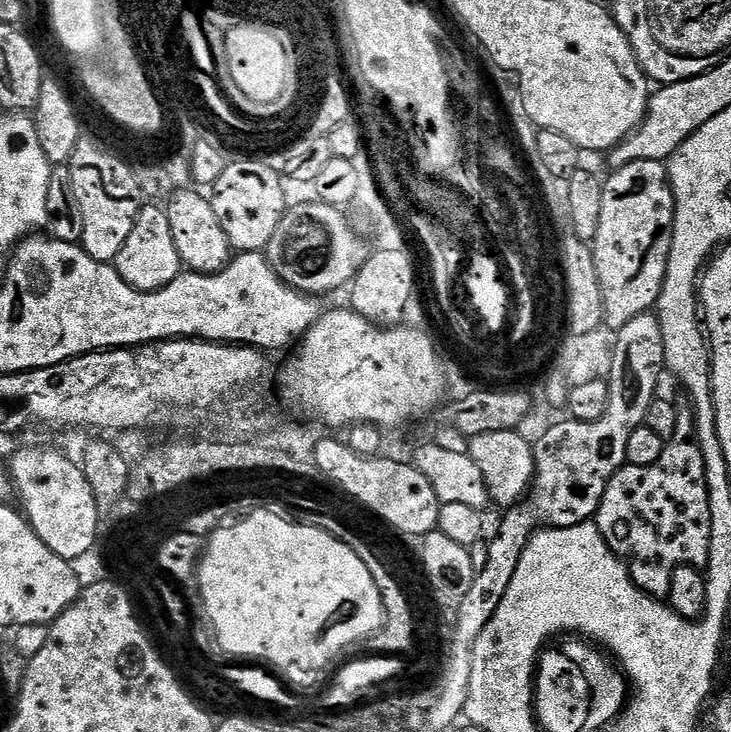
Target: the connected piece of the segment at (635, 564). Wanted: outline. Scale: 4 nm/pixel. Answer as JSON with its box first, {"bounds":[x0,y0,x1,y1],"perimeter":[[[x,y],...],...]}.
{"bounds":[594,398,710,598],"perimeter":[[[687,398],[675,401],[678,414],[678,430],[664,446],[662,458],[654,466],[634,466],[625,463],[623,468],[610,478],[606,494],[602,494],[600,509],[596,511],[594,522],[610,550],[628,568],[630,578],[646,594],[657,598],[667,597],[670,578],[674,570],[683,564],[703,569],[710,558],[710,490],[706,482],[706,462],[696,439],[696,412]]]}

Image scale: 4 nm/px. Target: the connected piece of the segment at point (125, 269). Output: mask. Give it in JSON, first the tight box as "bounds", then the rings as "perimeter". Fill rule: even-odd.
{"bounds":[114,202,182,292],"perimeter":[[[156,202],[143,205],[134,222],[134,230],[130,230],[122,250],[118,250],[118,258],[114,267],[127,284],[139,292],[153,292],[162,290],[174,278],[178,278],[182,271],[178,246],[174,246],[174,233],[170,230],[170,218],[167,207]]]}

